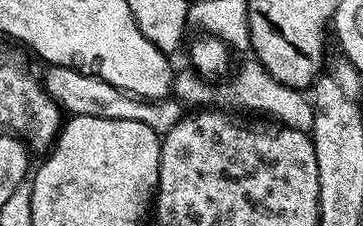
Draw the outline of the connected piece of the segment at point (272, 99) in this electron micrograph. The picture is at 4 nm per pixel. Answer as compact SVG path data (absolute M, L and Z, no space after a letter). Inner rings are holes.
M249 57L234 77L218 81L206 81L190 67L183 67L173 74L170 94L182 104L190 107L212 107L215 109L251 109L267 113L272 120L297 132L310 134L314 127L314 107L312 100L298 88L275 81L256 58ZM305 95L305 96L304 96ZM235 107L235 108L233 108Z

